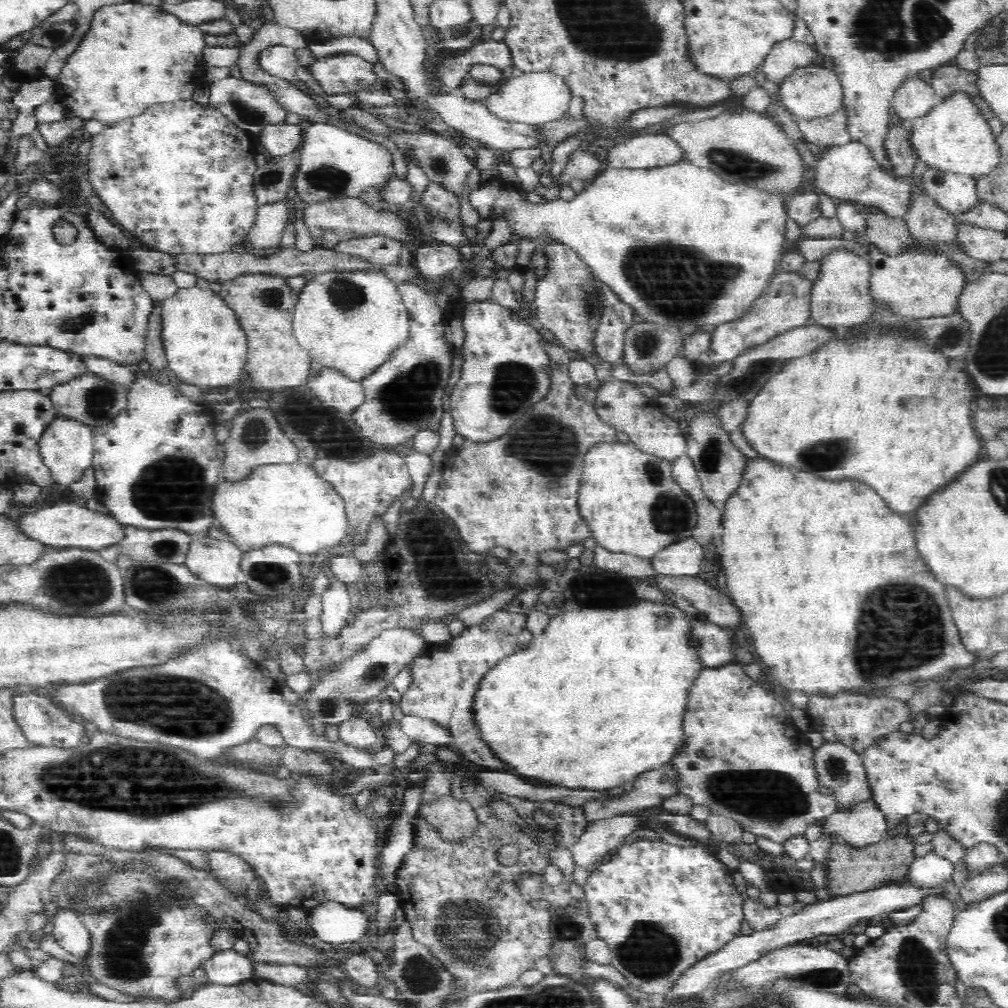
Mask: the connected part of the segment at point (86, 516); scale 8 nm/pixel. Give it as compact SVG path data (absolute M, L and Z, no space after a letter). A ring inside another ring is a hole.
M55 502L38 512L26 512L20 521L28 536L56 548L78 547L99 551L101 548L122 543L127 535L126 525L110 513L90 510L74 502Z

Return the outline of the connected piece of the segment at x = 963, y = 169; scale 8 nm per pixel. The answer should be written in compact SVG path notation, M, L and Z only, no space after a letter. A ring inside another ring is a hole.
M956 91L936 103L925 116L911 121L911 143L930 167L975 178L995 170L1003 159L996 136L979 105L967 92Z

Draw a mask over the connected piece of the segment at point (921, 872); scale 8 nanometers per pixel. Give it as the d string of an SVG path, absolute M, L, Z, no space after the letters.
M936 852L916 857L906 879L922 886L938 886L949 882L954 874L954 862Z

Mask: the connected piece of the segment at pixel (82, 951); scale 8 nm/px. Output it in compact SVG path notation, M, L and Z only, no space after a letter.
M57 914L52 916L54 923L53 936L56 944L66 950L68 954L84 960L92 950L91 934L82 920L70 914Z

